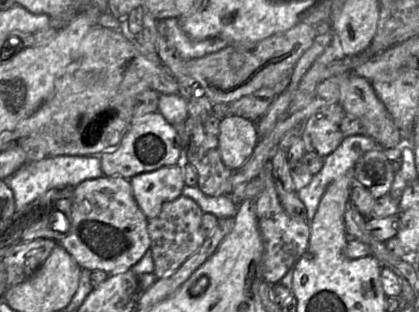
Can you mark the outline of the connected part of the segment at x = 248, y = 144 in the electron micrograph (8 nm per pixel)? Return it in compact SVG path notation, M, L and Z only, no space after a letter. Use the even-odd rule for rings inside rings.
M228 115L221 119L218 140L223 163L227 168L237 170L251 157L258 144L256 122Z

